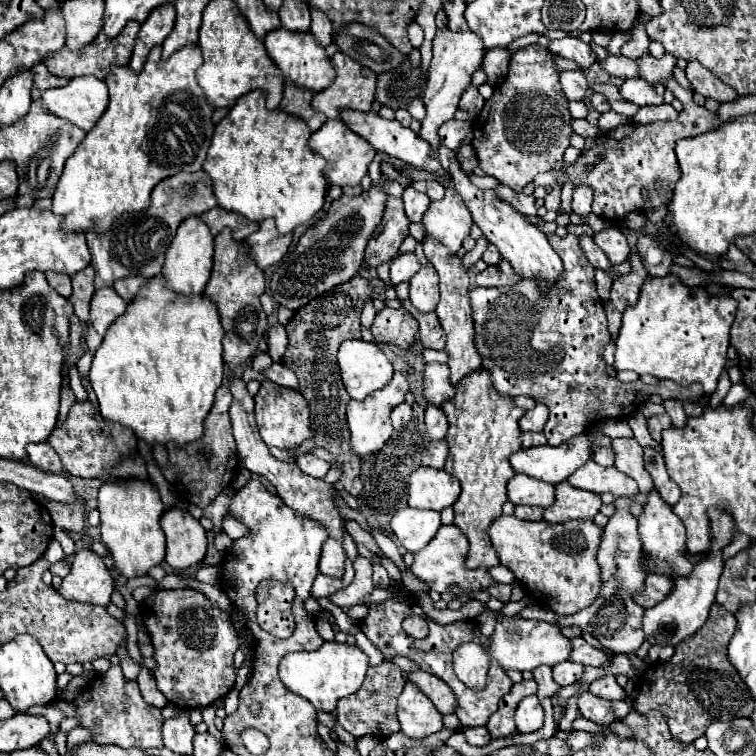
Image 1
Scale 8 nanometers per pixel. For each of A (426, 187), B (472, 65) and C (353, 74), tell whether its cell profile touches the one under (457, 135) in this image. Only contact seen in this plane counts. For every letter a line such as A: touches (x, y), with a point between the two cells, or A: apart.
A: apart
B: touches (439, 127)
C: apart

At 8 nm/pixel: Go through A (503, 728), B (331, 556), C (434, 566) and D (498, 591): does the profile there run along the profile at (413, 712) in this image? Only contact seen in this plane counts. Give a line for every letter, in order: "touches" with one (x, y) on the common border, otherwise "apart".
A: apart
B: apart
C: apart
D: apart

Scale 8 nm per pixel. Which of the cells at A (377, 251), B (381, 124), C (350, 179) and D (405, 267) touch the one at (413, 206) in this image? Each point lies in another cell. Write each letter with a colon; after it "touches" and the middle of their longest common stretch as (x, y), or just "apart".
A: touches (405, 211)
B: apart
C: apart
D: apart

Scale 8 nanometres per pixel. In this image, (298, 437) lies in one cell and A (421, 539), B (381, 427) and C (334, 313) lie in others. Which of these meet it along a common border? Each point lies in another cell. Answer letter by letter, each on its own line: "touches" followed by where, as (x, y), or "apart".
A: apart
B: apart
C: touches (310, 420)

